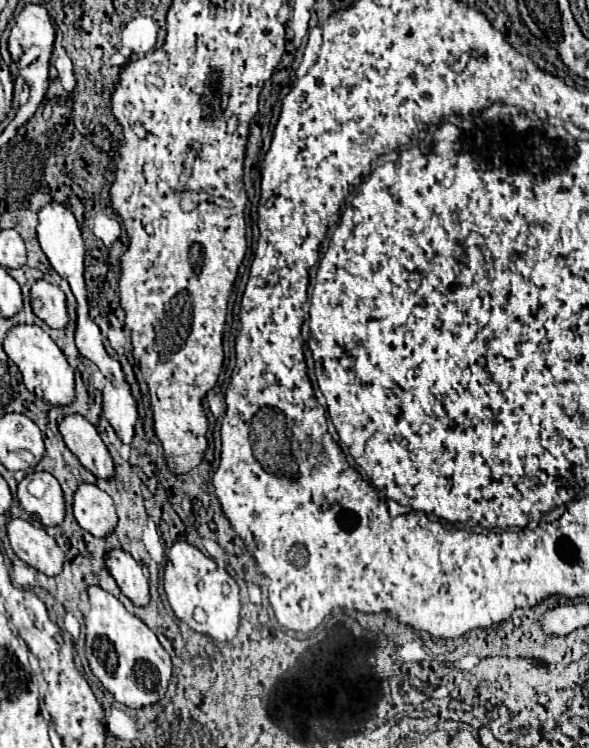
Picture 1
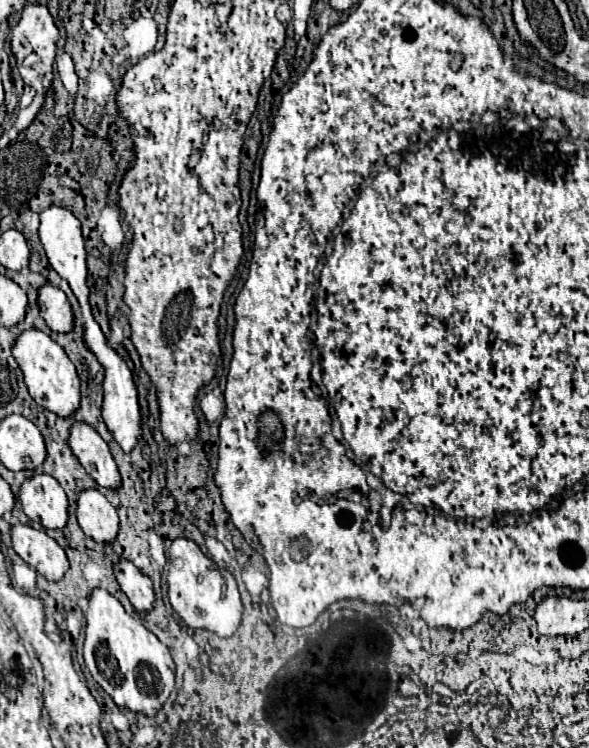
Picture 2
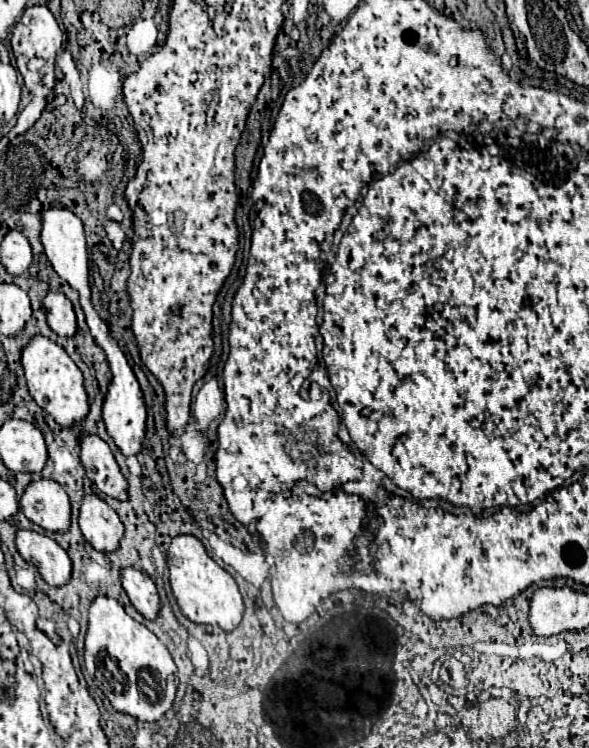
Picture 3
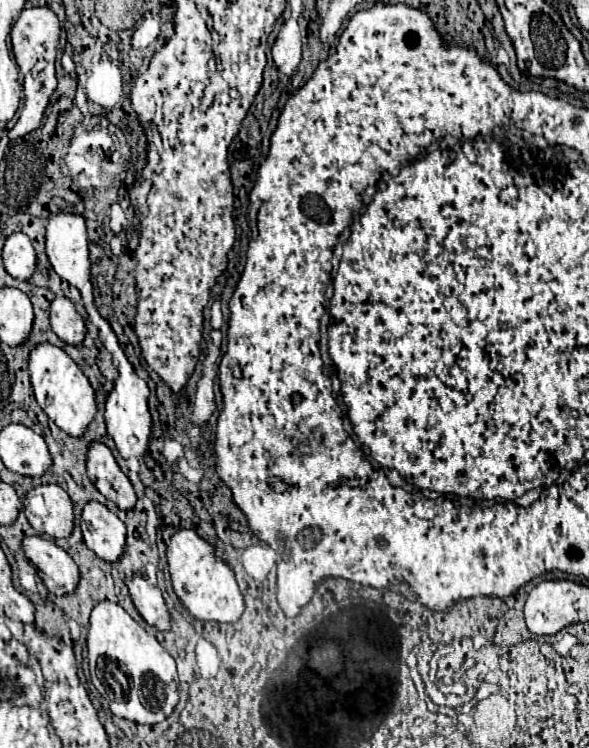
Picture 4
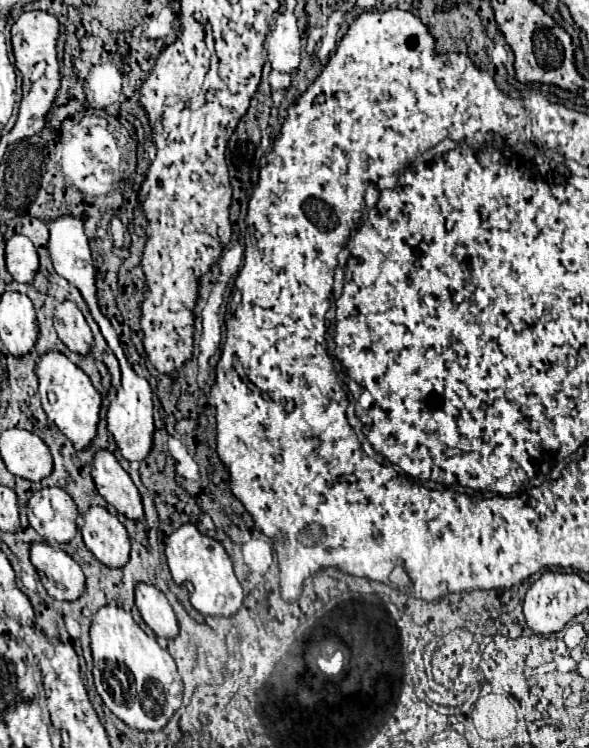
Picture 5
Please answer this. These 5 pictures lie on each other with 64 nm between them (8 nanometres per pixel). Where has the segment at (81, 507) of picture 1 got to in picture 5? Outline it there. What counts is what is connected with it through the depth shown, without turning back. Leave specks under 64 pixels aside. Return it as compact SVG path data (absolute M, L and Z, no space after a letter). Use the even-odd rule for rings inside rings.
M92 506L80 528L86 548L108 568L122 568L130 560L130 540L122 522L102 506Z

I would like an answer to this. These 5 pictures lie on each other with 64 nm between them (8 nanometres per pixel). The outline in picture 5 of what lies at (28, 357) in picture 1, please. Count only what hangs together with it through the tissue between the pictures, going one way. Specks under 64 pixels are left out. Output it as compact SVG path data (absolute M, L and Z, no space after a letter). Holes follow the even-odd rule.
M48 352L40 356L36 374L40 382L38 394L48 418L64 432L64 436L74 444L76 450L88 448L98 434L100 406L102 406L100 392L92 386L90 378L60 352Z

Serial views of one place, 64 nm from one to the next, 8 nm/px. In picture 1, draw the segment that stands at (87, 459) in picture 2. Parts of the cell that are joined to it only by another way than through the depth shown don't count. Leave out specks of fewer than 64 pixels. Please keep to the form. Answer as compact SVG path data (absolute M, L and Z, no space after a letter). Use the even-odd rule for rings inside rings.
M68 416L60 422L60 434L66 446L96 478L112 478L114 462L96 428L82 416Z

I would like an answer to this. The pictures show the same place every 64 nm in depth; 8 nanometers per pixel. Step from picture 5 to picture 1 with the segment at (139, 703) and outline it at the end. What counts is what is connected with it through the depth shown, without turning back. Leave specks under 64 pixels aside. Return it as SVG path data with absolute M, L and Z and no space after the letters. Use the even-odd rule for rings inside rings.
M90 586L90 612L86 620L86 658L92 674L128 708L144 708L160 702L172 676L170 654L162 648L156 634L136 616L128 614L120 600L100 586Z

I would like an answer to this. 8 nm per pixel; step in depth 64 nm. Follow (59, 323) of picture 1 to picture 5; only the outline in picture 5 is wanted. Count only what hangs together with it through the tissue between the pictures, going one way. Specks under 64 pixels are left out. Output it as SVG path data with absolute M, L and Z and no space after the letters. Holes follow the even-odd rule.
M60 302L56 306L56 316L54 316L54 326L58 332L58 338L66 344L70 352L90 356L90 342L92 342L92 332L88 322L84 320L82 312L76 308L72 302Z

